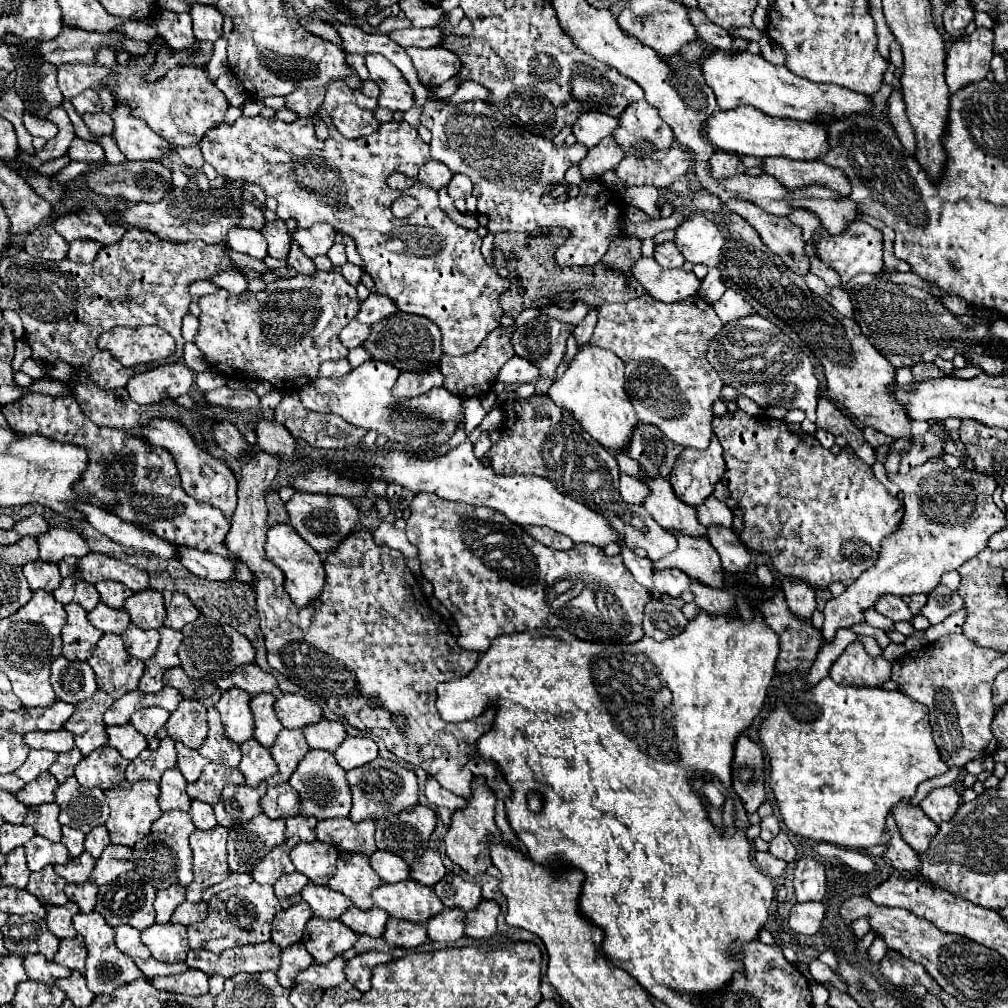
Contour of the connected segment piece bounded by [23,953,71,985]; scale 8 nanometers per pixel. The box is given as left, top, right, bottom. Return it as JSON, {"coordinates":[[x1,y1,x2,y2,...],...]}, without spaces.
{"coordinates":[[25,955,25,971,29,975,29,979,33,981,43,981,43,983,49,983,53,985,59,977,69,977,69,969,63,967,63,965,57,965,53,961,47,961,45,957,41,955]]}

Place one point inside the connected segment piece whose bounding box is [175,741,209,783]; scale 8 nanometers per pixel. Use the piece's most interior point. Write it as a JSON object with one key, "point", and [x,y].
{"point":[191,764]}

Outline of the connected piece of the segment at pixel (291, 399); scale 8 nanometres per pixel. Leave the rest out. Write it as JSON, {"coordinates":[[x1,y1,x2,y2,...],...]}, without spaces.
{"coordinates":[[297,393,283,395,281,403,275,407,275,421,285,425,293,433,293,437,303,439,311,447,319,447,319,449,335,449,335,451,345,449,349,445,355,445,365,435,365,429,353,429,353,425,345,425,345,421,341,421,341,417,337,415,325,415,325,413,315,413,305,409]]}

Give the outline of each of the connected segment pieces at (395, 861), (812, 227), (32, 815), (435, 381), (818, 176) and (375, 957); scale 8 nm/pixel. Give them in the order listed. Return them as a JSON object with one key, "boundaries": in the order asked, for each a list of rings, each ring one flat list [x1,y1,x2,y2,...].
{"boundaries":[[[377,849,371,855,371,865,373,865,373,871,385,883,397,883,397,881,403,881,409,877,409,865,401,857,397,857,395,853,387,853,387,851]],[[795,209,793,213,789,213,789,219,802,229,802,236,805,243,812,240,814,231,820,232,821,225,819,218,814,213,811,213,811,211]],[[45,803,45,805,31,807,25,817,25,823,31,825,37,831,37,835,57,843,61,839,61,825,57,821,57,815,59,815,59,805]],[[433,365,433,369,425,369,425,371,403,371,393,387,393,395,395,397,403,397,403,399,411,399,417,397,421,393,427,393,433,387,441,387,443,385,443,375,439,371,437,365]],[[777,157,777,161,763,163,763,171,789,185,789,189,801,185,825,185,829,189,837,189,841,195,851,193,851,181,847,179,845,171,823,165,821,161,781,161,781,157]],[[381,951,359,953,353,959,349,959,347,965,345,965,347,981,351,985,355,985,355,989,365,993,365,991,371,989,371,971,373,971,373,967,379,965,379,963,389,963,391,959,393,959,391,953,381,953]]]}

